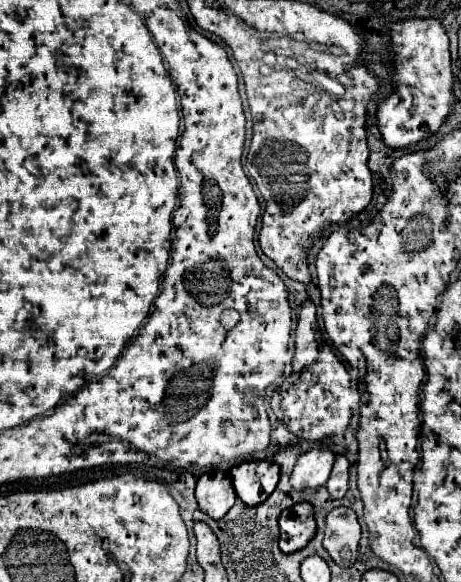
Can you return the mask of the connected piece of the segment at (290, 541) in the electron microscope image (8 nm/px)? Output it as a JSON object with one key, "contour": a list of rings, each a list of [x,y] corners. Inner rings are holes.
{"contour":[[[298,503],[288,507],[280,515],[280,549],[294,553],[308,545],[316,535],[316,521],[310,503]]]}

